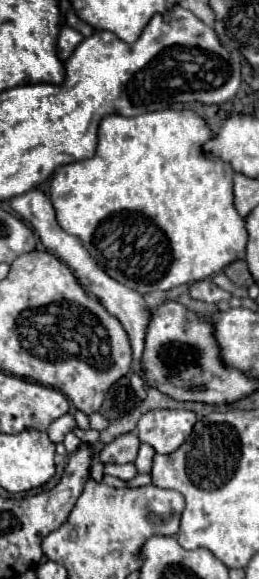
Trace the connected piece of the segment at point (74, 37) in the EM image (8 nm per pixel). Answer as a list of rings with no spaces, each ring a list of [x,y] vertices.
[[[62,27],[62,29],[60,29],[60,35],[58,35],[58,47],[56,47],[58,59],[60,59],[60,61],[66,61],[66,59],[72,55],[72,51],[78,47],[78,43],[80,43],[82,39],[84,39],[84,37],[82,37],[76,29],[72,29],[72,27]]]

